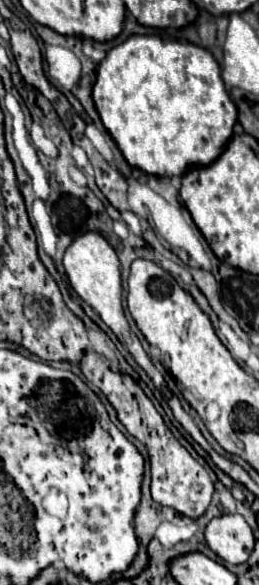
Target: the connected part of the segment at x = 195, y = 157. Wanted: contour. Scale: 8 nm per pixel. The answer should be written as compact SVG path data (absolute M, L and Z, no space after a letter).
M132 35L106 53L96 69L92 99L106 131L128 165L142 169L148 175L184 175L184 171L196 165L212 163L232 137L238 115L236 105L220 79L220 67L210 51L194 43L164 41L154 35Z

